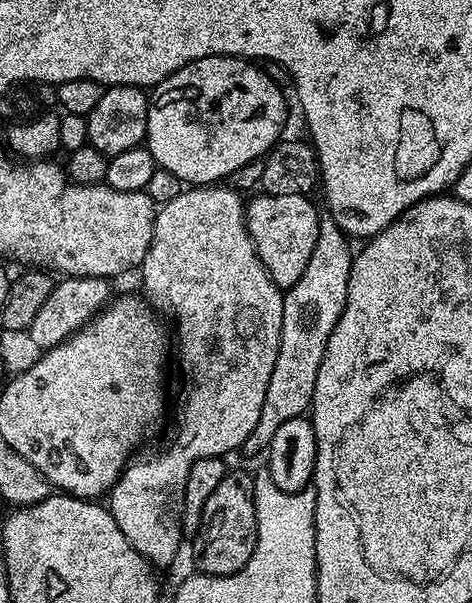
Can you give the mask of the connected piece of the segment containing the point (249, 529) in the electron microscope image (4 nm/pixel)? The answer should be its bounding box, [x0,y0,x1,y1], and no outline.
[197,469,257,578]

